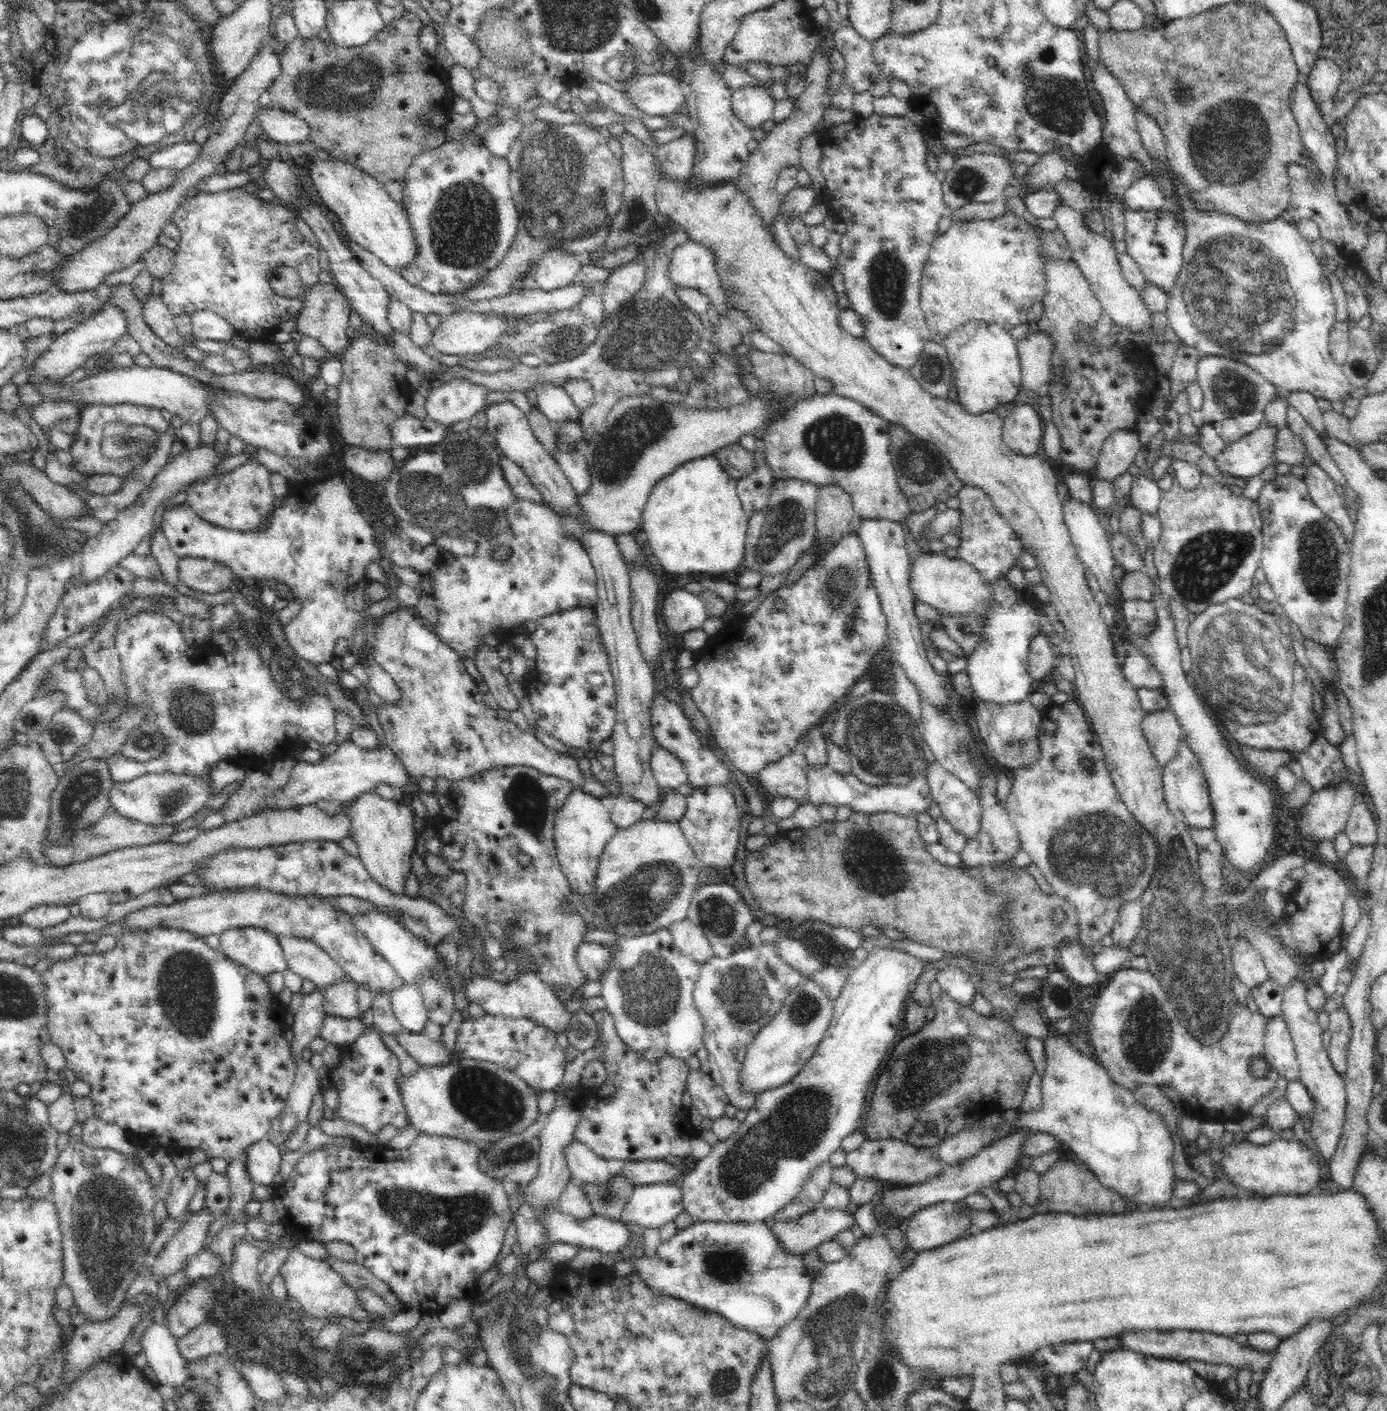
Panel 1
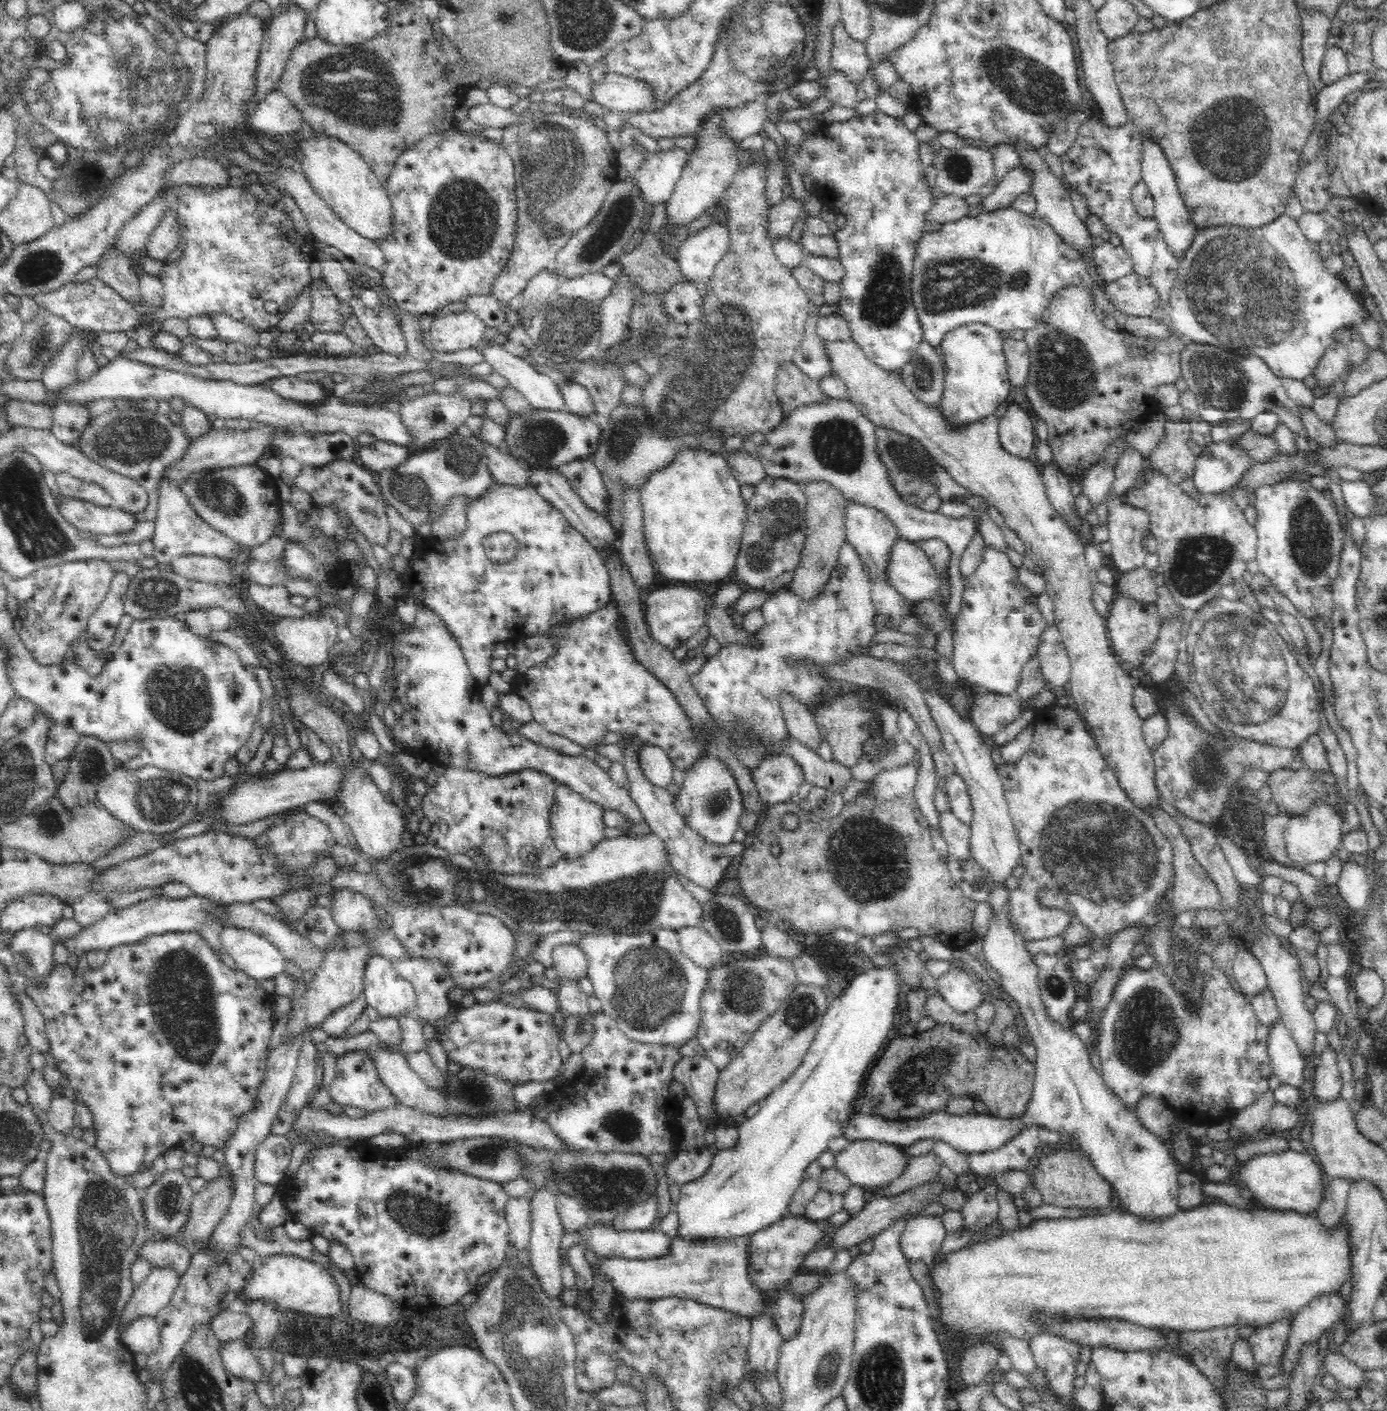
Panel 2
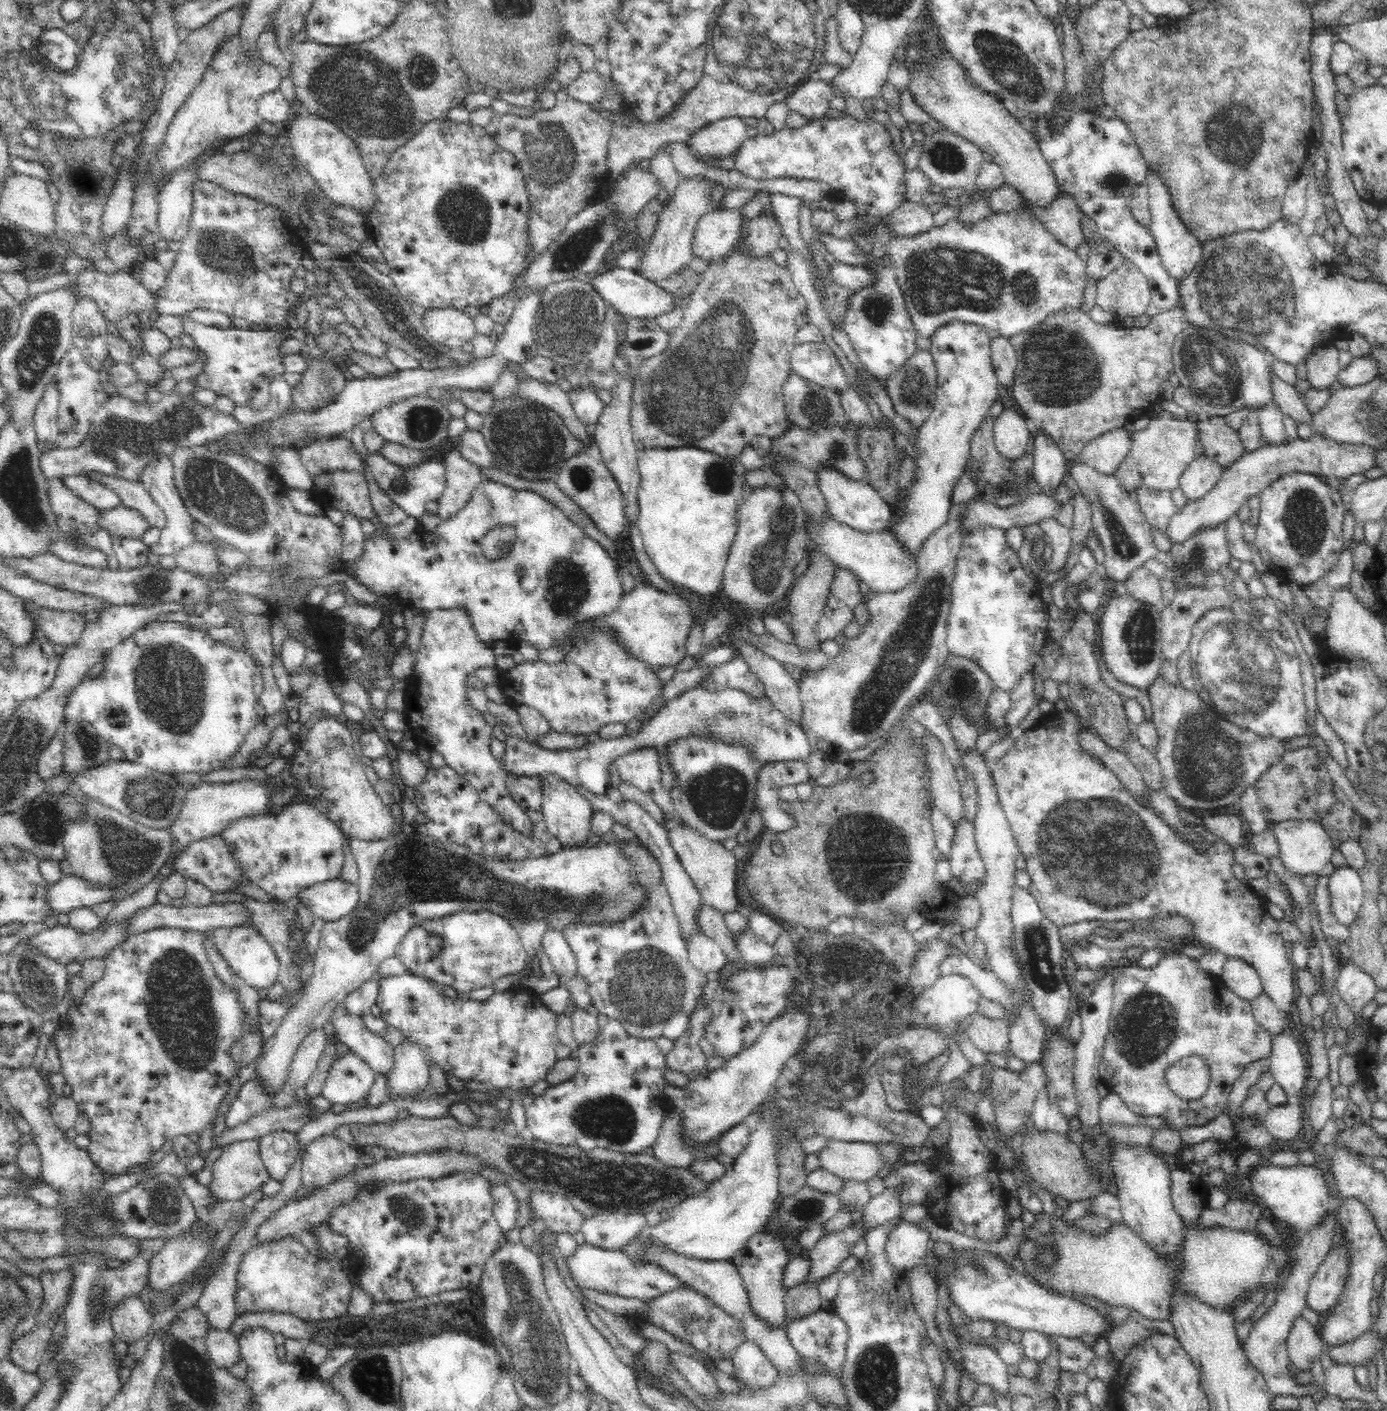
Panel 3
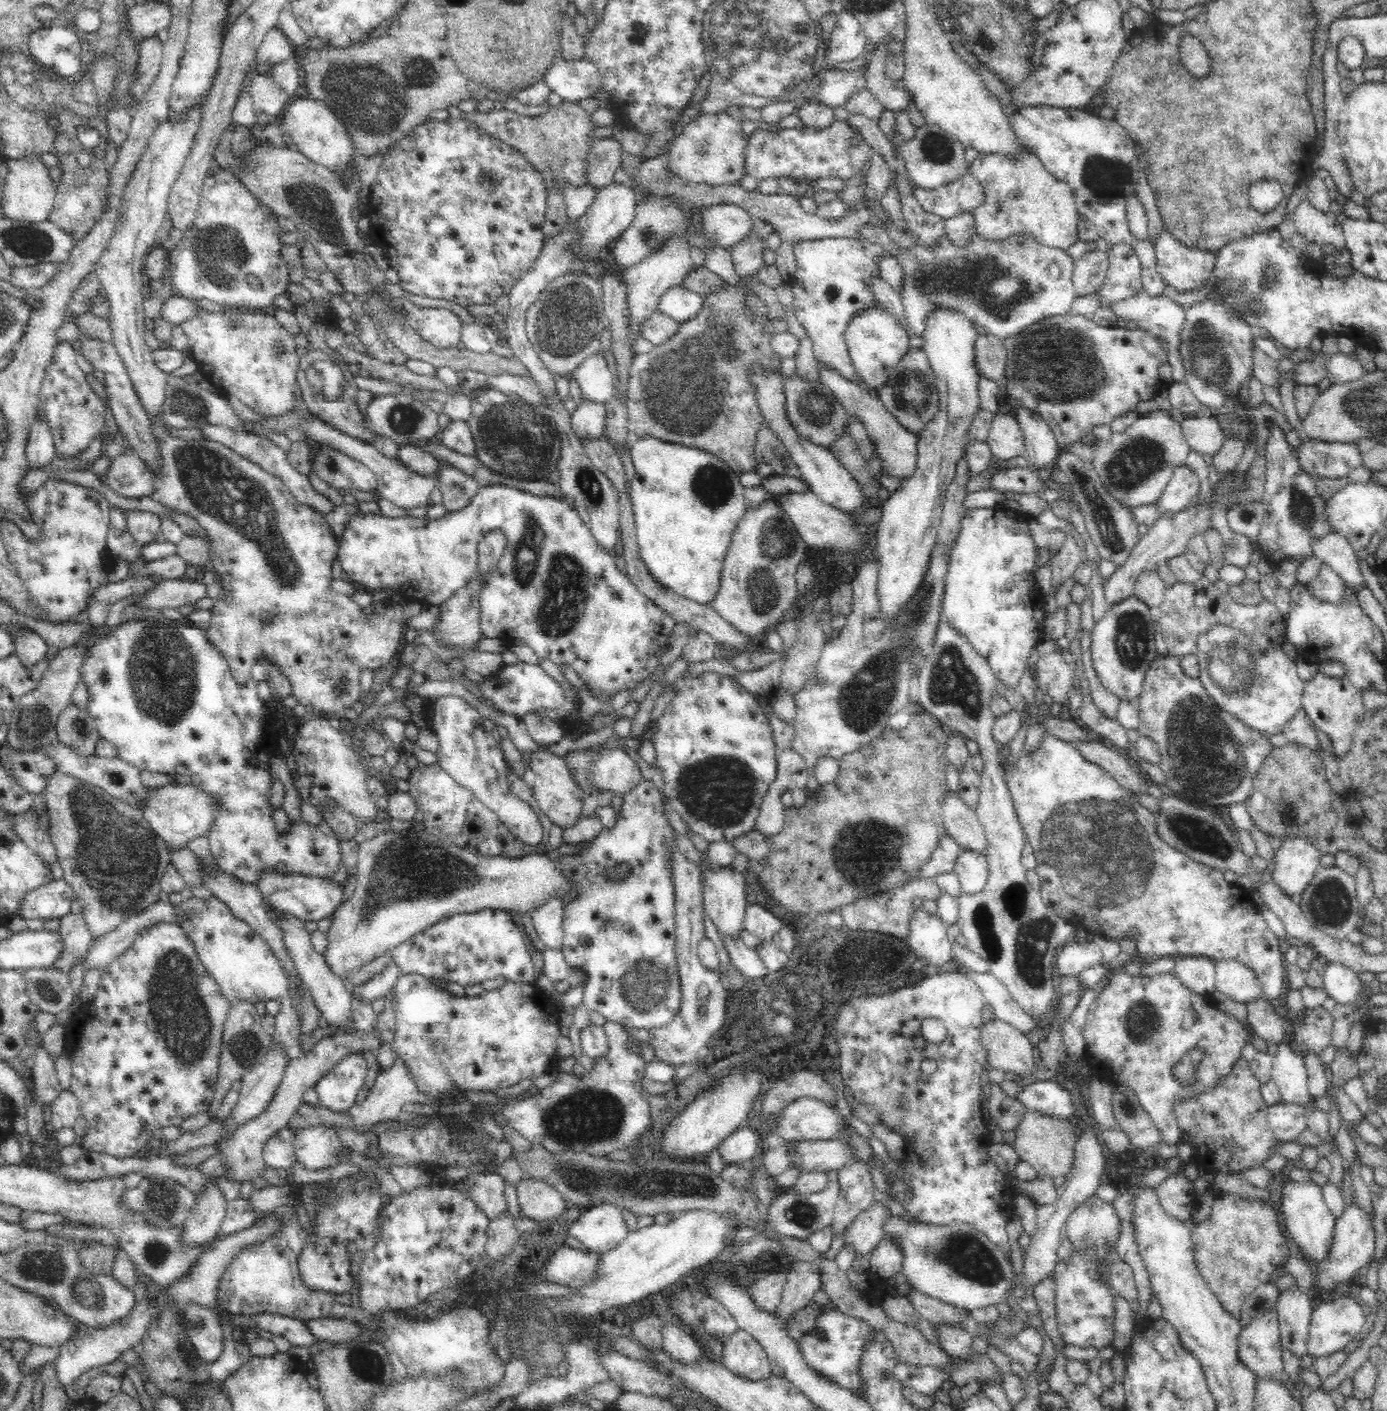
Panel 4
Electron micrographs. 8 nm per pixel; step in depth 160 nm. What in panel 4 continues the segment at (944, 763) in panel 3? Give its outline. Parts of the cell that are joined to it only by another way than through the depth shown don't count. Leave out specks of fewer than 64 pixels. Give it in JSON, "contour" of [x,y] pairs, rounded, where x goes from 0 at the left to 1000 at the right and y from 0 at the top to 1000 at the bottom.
{"contour":[[[684,560],[683,566],[680,568],[680,580],[683,591],[689,596],[693,602],[712,607],[712,593],[703,575],[696,572]]]}

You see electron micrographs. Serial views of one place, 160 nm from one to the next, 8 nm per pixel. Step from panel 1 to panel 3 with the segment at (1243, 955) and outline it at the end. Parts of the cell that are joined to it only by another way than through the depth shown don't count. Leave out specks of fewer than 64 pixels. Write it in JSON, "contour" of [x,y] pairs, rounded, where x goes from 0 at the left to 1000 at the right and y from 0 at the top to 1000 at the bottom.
{"contour":[[[887,679],[880,685],[878,693],[880,700],[883,700],[895,709],[901,710],[911,704],[908,690],[899,682]]]}

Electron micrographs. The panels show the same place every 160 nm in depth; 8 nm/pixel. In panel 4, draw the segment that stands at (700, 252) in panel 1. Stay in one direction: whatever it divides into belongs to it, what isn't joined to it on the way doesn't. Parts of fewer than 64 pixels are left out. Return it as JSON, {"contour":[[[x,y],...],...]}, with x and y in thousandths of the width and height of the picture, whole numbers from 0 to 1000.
{"contour":[[[516,144],[505,152],[506,167],[523,176],[542,164],[542,152],[532,145]]]}

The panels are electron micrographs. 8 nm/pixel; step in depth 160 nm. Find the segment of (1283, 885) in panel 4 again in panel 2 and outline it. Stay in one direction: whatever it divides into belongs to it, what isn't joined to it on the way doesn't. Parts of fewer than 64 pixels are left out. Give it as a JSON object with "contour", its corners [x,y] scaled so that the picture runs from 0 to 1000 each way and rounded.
{"contour":[[[948,571],[942,578],[930,579],[926,587],[926,602],[931,611],[937,615],[947,611],[957,611],[964,605],[965,597],[968,595],[968,580],[956,571]]]}

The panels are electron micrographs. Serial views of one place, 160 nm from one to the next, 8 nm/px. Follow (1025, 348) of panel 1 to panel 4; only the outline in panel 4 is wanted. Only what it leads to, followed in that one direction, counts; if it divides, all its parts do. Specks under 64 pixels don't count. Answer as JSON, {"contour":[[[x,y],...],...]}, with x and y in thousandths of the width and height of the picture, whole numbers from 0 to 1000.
{"contour":[[[705,237],[702,241],[702,262],[707,267],[719,270],[725,266],[726,258],[723,242],[717,237]]]}

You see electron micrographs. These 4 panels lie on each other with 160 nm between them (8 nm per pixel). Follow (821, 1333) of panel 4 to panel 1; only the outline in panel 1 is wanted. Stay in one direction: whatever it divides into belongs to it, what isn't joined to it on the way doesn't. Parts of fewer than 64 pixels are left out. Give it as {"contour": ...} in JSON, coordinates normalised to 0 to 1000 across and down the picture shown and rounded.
{"contour":[[[499,867],[497,869],[492,871],[488,871],[487,875],[482,879],[477,880],[474,884],[469,884],[463,892],[459,892],[456,894],[456,902],[460,906],[464,909],[464,911],[470,914],[476,916],[479,918],[485,919],[486,921],[493,921],[495,923],[500,924],[506,928],[516,930],[522,933],[531,941],[535,941],[538,943],[545,944],[551,950],[557,950],[567,938],[574,935],[574,933],[578,929],[584,918],[585,913],[585,906],[583,905],[583,902],[580,900],[580,894],[578,890],[571,890],[567,889],[559,880],[557,873],[555,873],[554,867],[544,867],[544,867],[529,867],[529,867]]]}

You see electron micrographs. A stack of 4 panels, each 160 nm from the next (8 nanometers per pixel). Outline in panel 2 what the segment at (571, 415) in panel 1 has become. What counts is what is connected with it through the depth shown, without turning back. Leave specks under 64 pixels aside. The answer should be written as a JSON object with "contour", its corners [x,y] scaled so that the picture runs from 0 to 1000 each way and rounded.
{"contour":[[[347,244],[345,248],[355,263],[366,269],[384,289],[407,291],[404,274],[394,264],[388,264],[376,254],[368,252],[360,244]]]}

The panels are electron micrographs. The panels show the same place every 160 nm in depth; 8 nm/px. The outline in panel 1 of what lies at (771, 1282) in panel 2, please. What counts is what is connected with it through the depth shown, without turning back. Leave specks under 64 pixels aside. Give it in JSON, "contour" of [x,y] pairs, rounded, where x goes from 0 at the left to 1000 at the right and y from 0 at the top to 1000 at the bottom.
{"contour":[[[589,855],[586,858],[568,865],[554,867],[561,883],[571,890],[580,890],[591,881],[602,878],[603,875],[614,871],[616,863],[610,858]]]}

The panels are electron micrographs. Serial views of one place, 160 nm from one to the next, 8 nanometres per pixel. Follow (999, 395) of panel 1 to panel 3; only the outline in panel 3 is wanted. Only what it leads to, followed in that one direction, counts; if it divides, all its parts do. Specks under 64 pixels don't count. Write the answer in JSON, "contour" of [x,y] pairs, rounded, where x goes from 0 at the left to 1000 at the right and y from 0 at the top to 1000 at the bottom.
{"contour":[[[686,227],[686,228],[682,228],[678,232],[673,234],[673,237],[671,238],[671,250],[673,254],[673,258],[675,259],[675,266],[676,266],[676,276],[673,281],[673,291],[671,293],[671,295],[666,298],[666,300],[663,302],[661,305],[660,312],[659,312],[659,322],[660,322],[660,327],[659,327],[658,338],[657,340],[656,344],[653,347],[650,348],[649,354],[645,359],[643,359],[643,367],[642,369],[642,373],[640,376],[642,377],[644,382],[648,386],[651,391],[657,396],[657,398],[659,398],[659,395],[662,395],[662,393],[665,390],[665,386],[667,386],[668,383],[673,378],[673,376],[676,374],[678,374],[682,369],[684,364],[685,358],[686,357],[686,349],[688,347],[689,343],[691,342],[692,337],[694,335],[695,331],[698,329],[700,325],[700,314],[701,309],[702,306],[705,305],[708,297],[713,293],[713,290],[715,286],[720,281],[721,273],[720,273],[720,269],[717,266],[717,262],[714,258],[714,241],[715,241],[712,235],[712,234],[707,232],[706,230],[696,229],[694,227]]]}

